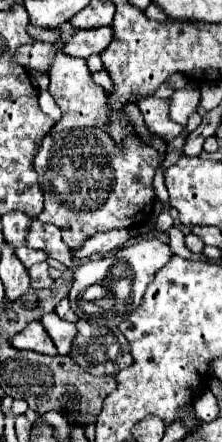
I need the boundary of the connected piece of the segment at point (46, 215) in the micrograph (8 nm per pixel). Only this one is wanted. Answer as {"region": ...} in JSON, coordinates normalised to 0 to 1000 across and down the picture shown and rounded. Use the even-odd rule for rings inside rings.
{"region":[[[261,118],[216,172],[216,204],[270,240],[279,267],[198,308],[153,357],[171,416],[198,434],[198,475],[171,498],[261,511],[315,561],[360,557],[414,529],[658,502],[685,484],[685,452],[703,452],[685,403],[721,348],[649,330],[613,303],[577,303],[550,330],[495,312],[486,285],[550,258],[495,249],[486,213],[414,181],[387,136]]]}

